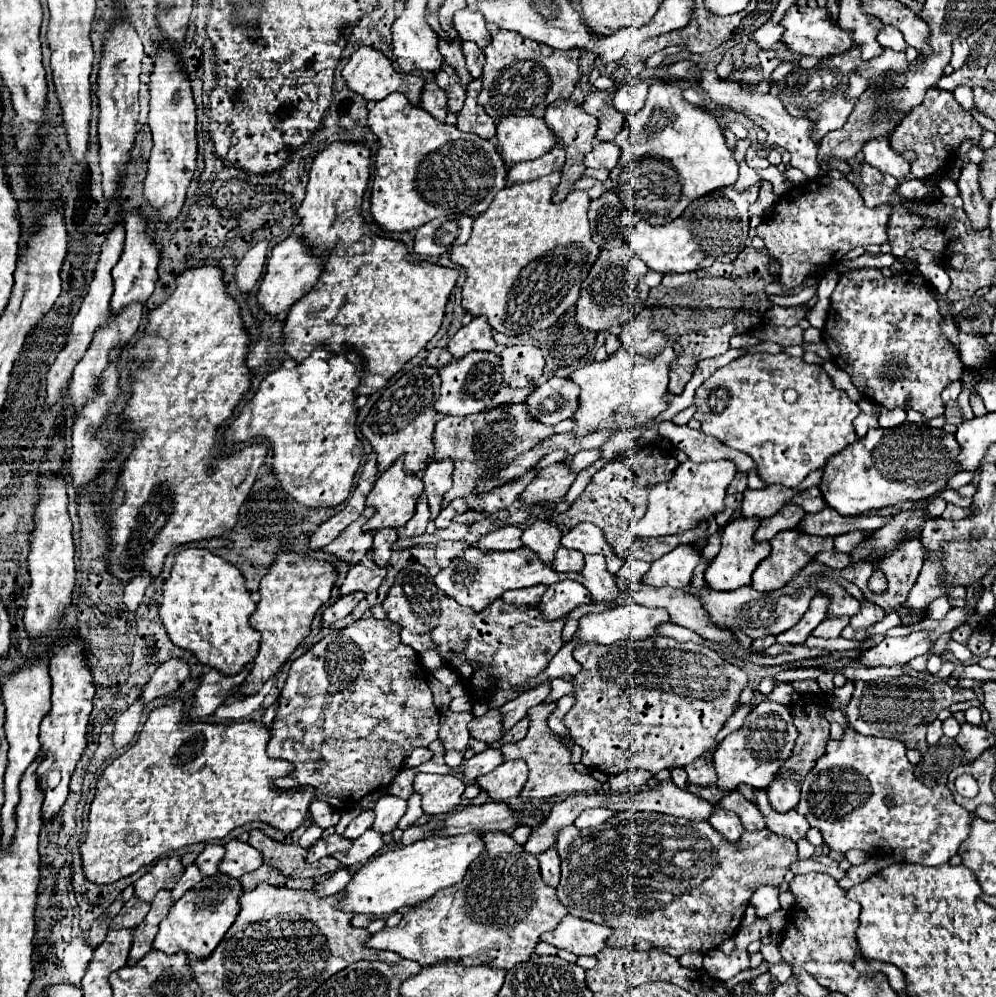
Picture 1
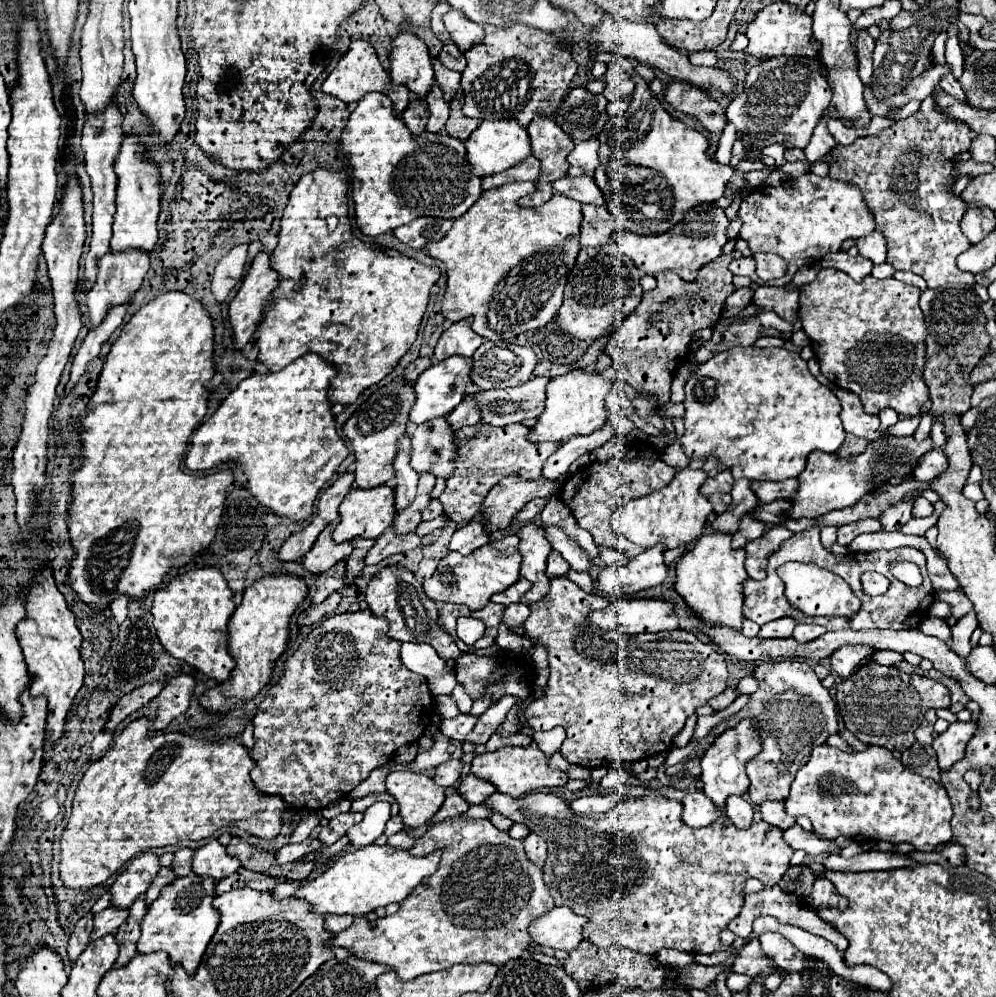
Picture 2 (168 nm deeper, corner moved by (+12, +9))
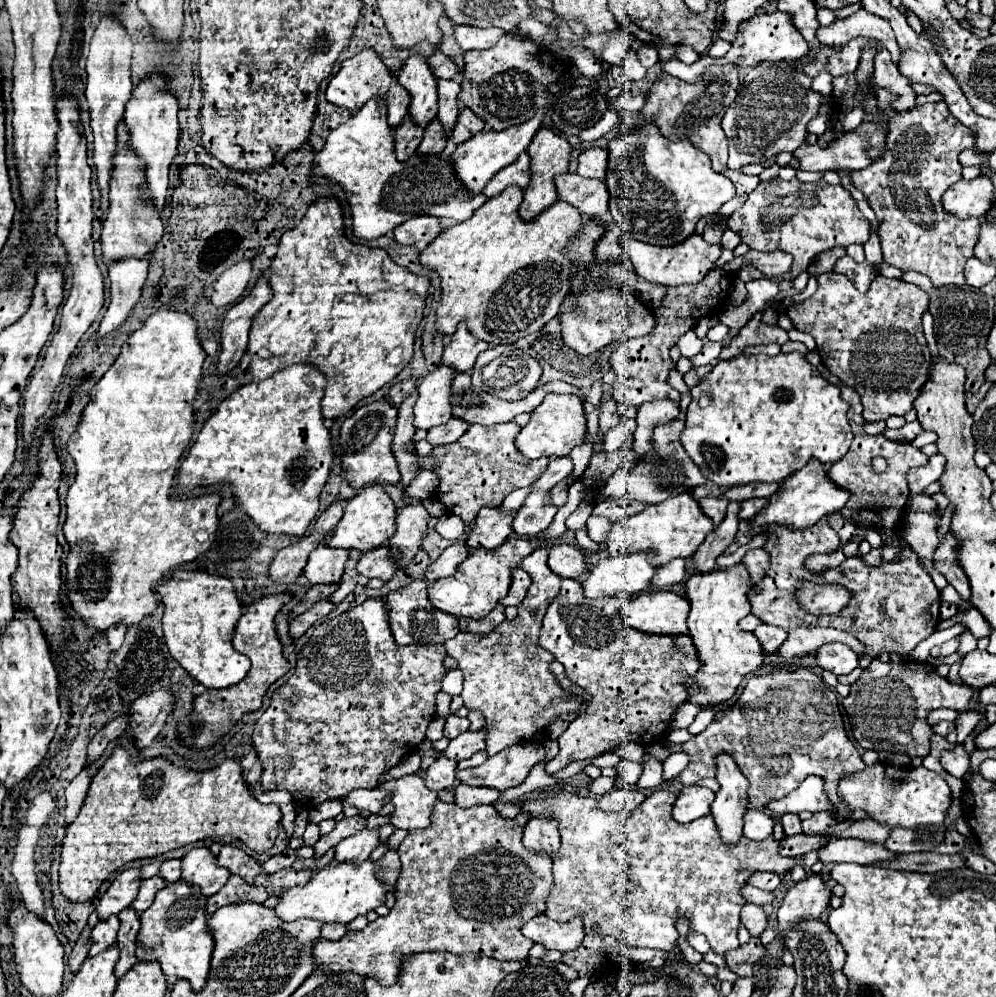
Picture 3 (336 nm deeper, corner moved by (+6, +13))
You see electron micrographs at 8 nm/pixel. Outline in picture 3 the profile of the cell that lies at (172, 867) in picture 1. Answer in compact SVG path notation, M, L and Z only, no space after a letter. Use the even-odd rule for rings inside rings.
M128 868L122 870L110 884L108 892L100 898L98 906L96 906L96 914L98 920L106 920L112 914L122 912L124 908L128 908L132 904L132 900L138 894L138 886L140 886L140 878L138 878L138 868Z

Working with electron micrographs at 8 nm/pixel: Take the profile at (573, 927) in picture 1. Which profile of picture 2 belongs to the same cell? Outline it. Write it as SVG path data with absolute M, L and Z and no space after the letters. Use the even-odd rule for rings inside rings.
M558 906L552 912L540 916L528 926L532 940L540 946L550 946L554 950L572 952L582 942L582 926L586 920L574 914L570 908Z

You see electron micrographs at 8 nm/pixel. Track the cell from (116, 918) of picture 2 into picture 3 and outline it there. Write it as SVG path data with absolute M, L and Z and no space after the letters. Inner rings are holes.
M110 916L108 920L98 922L98 926L92 930L92 948L90 948L90 952L88 952L88 958L90 958L90 956L96 956L98 952L106 950L108 946L112 946L112 944L116 942L118 926L120 926L118 916Z

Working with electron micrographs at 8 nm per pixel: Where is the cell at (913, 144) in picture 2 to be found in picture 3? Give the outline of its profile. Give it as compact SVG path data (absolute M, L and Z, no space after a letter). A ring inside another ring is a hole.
M942 102L922 104L910 112L900 112L888 120L888 126L890 132L886 154L862 172L850 172L854 186L864 192L880 222L878 236L884 260L890 266L900 268L902 272L914 270L928 276L936 288L946 284L962 286L964 264L974 254L974 246L978 242L980 232L980 220L958 220L956 216L950 216L942 208L942 194L946 192L946 188L950 188L950 184L962 180L962 164L958 162L958 154L964 148L974 148L974 136L970 136L970 130L964 124L960 124L950 114L948 106Z

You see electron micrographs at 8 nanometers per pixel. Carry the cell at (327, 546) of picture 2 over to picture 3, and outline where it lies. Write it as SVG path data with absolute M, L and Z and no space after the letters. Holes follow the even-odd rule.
M320 544L308 558L304 576L310 584L338 584L348 560L348 550L330 548Z

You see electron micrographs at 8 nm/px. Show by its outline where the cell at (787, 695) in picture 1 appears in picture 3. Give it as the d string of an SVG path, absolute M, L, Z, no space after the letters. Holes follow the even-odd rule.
M670 754L668 760L664 762L664 782L674 780L688 764L688 756L686 754Z

